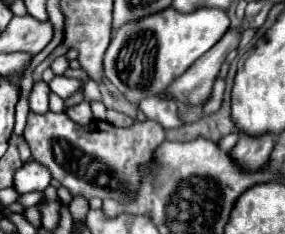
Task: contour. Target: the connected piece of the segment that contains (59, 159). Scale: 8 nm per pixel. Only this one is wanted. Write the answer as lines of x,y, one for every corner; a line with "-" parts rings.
46,112
46,114
28,114
28,122
24,128
24,140
28,142
30,150
32,150
32,158
46,166
52,174
54,180
58,180
64,188
68,188
68,192
72,196
82,196
86,200
90,198
114,198
114,200
122,200
128,194
134,196
142,184
142,176
144,170
142,166
150,166
152,158
154,158
154,150
164,142
164,128
158,126
156,122
146,120
144,124
134,124
130,128
116,128
108,122
102,120
92,120
88,126
80,126
76,122
72,122
66,112
54,114
54,112

